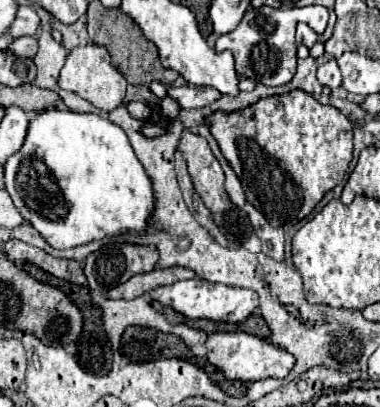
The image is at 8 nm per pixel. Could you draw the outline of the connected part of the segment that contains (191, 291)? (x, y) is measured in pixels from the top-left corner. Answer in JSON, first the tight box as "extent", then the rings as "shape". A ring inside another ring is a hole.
{"extent":[150,278,258,322],"shape":[[[204,278],[180,280],[170,286],[160,286],[150,292],[150,298],[158,300],[164,306],[174,308],[176,312],[184,314],[186,318],[208,318],[208,320],[220,320],[220,322],[242,322],[258,310],[258,294],[254,290],[214,284]]]}

